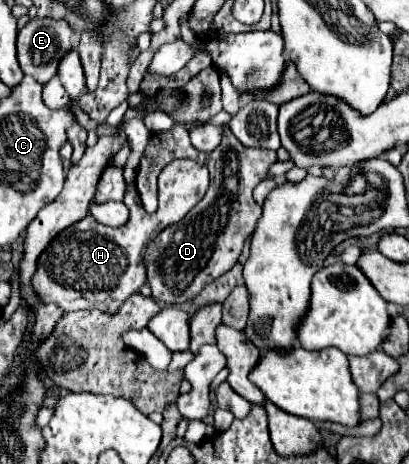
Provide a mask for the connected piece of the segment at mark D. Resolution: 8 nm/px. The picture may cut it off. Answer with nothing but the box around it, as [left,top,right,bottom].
[135,127,277,305]

